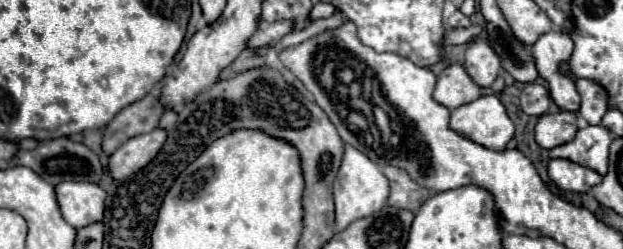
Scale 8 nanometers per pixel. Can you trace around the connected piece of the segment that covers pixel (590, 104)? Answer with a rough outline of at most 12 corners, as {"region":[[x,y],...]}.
{"region":[[577,79],[581,95],[579,115],[601,121],[607,111],[607,91],[591,81]]}

